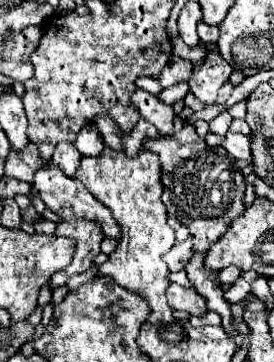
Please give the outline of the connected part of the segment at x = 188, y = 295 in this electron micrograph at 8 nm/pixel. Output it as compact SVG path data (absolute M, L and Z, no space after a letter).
M170 283L167 289L167 299L170 299L172 309L186 311L190 315L204 315L206 309L206 299L196 293L194 287L182 287L176 283Z

